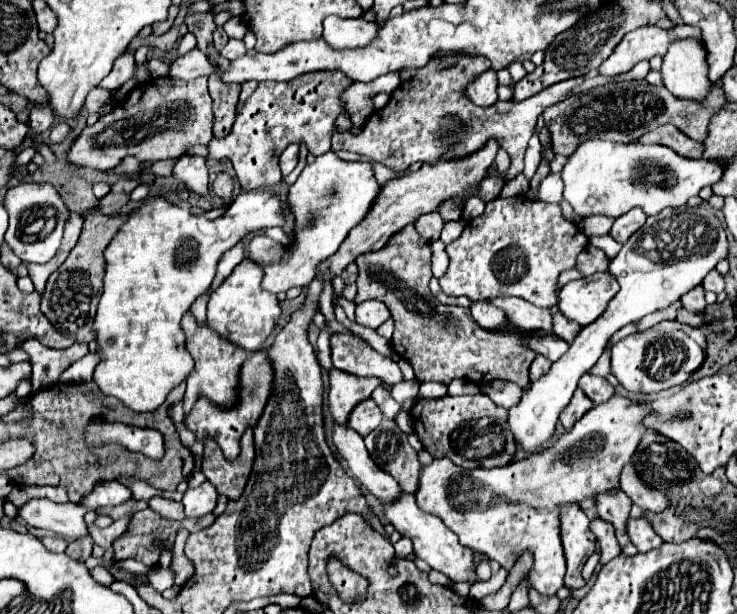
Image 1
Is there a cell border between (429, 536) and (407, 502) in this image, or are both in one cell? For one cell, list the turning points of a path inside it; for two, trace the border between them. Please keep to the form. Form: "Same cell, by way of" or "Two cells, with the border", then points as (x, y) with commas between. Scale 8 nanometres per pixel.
Same cell, by way of (413, 519)

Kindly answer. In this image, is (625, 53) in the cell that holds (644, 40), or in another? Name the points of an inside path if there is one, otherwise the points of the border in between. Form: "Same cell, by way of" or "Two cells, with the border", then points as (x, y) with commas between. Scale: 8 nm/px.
Same cell, by way of (636, 45)

